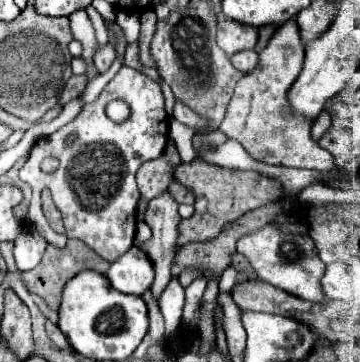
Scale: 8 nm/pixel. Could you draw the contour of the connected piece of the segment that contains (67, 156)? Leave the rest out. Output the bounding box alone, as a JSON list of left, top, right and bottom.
[19,65,167,263]

